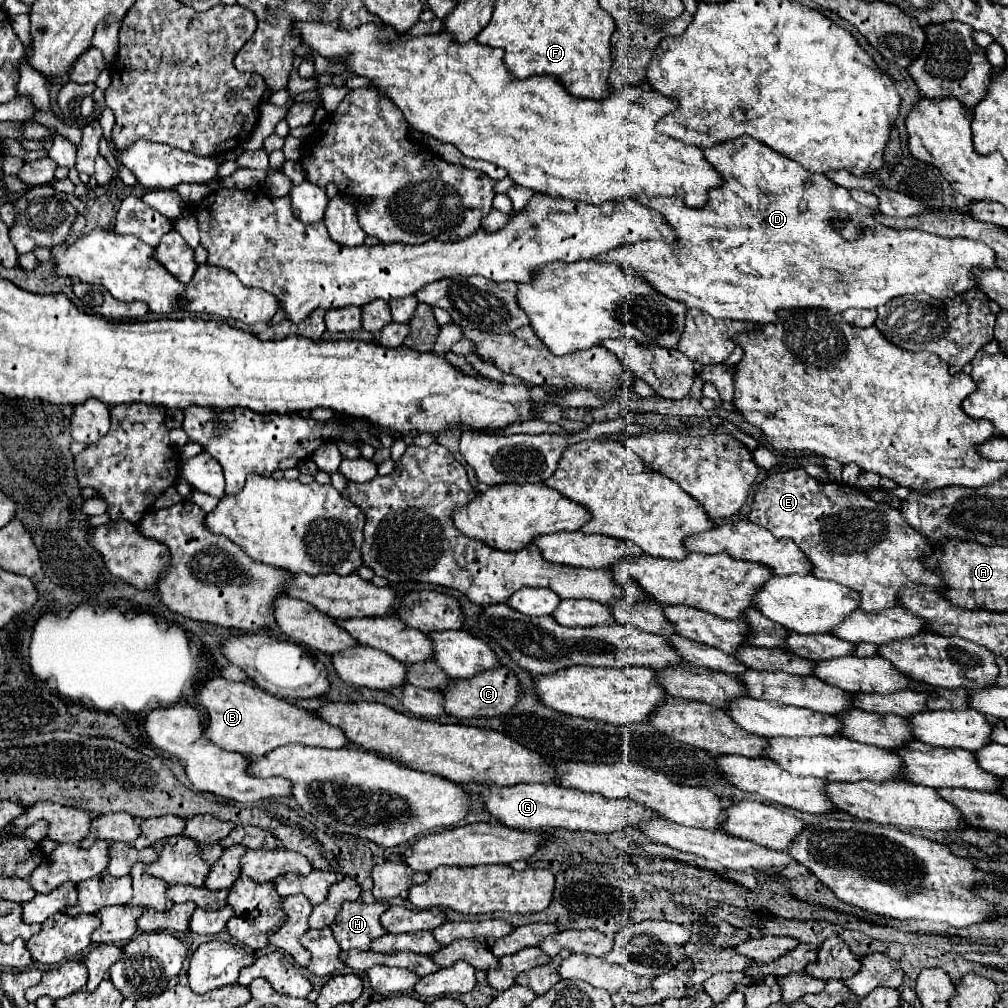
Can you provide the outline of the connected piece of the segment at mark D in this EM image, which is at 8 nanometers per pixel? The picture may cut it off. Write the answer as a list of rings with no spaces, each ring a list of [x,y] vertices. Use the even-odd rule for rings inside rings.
[[[740,136],[736,140],[728,140],[728,142],[720,142],[716,146],[710,148],[702,148],[704,158],[714,164],[714,168],[718,170],[718,174],[722,176],[722,186],[718,188],[710,188],[708,190],[708,202],[704,208],[688,208],[682,202],[676,204],[676,200],[668,200],[668,198],[634,198],[634,202],[638,204],[646,204],[650,210],[656,210],[664,216],[666,224],[670,224],[674,228],[674,236],[676,242],[668,244],[668,242],[654,242],[654,240],[644,240],[644,242],[634,242],[634,244],[622,244],[622,248],[614,248],[610,252],[604,252],[600,256],[594,256],[594,260],[600,262],[618,262],[624,270],[634,272],[634,276],[640,276],[642,280],[646,280],[656,292],[678,300],[682,304],[686,304],[686,308],[698,308],[706,314],[710,314],[712,318],[726,318],[726,320],[740,320],[740,322],[760,322],[760,324],[770,324],[776,320],[776,314],[784,308],[806,308],[806,306],[820,306],[826,308],[830,312],[844,312],[846,308],[878,308],[882,304],[886,304],[888,300],[902,296],[902,294],[918,294],[924,292],[932,298],[954,298],[956,294],[962,294],[970,288],[974,288],[974,280],[970,276],[972,268],[994,268],[994,250],[982,242],[976,240],[968,240],[968,238],[942,238],[936,234],[928,234],[922,230],[896,230],[896,228],[886,228],[882,224],[878,224],[876,220],[870,220],[870,208],[862,208],[858,204],[854,204],[854,200],[850,200],[850,194],[844,188],[838,188],[836,184],[830,184],[830,180],[826,180],[824,174],[810,174],[804,168],[800,168],[798,164],[794,164],[790,158],[774,152],[772,148],[764,146],[762,142],[750,138],[750,136]]]

